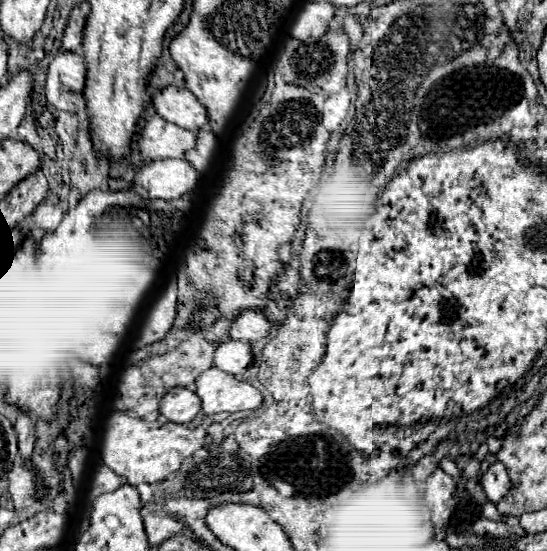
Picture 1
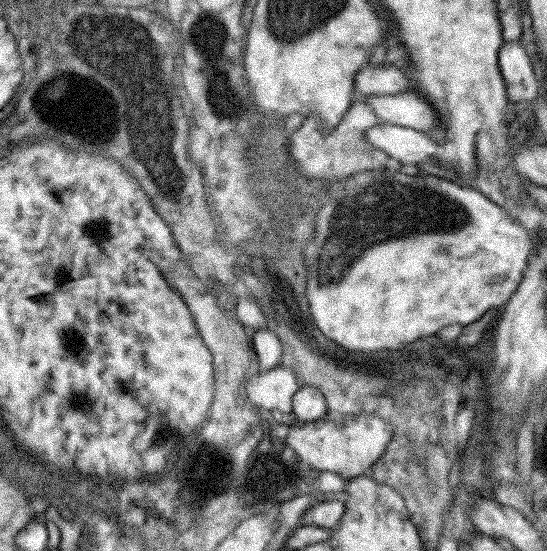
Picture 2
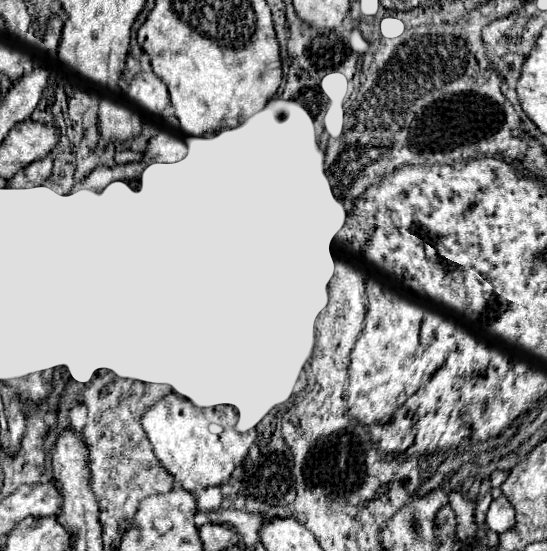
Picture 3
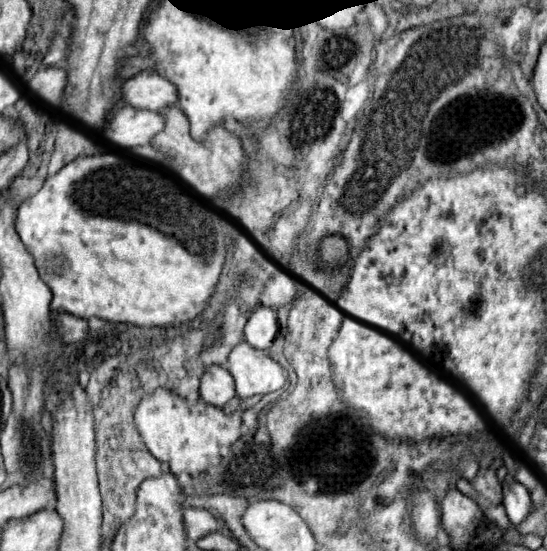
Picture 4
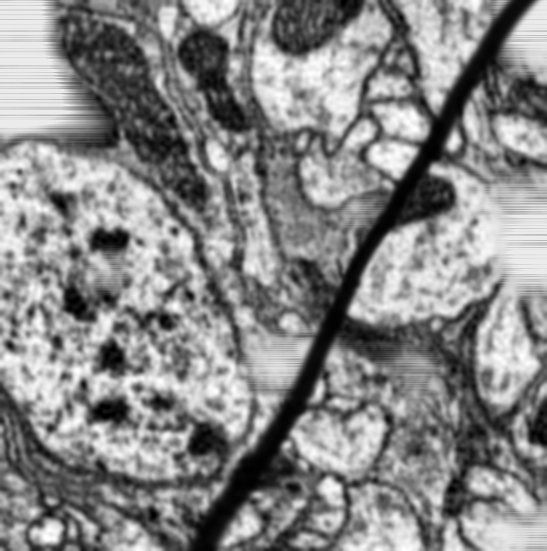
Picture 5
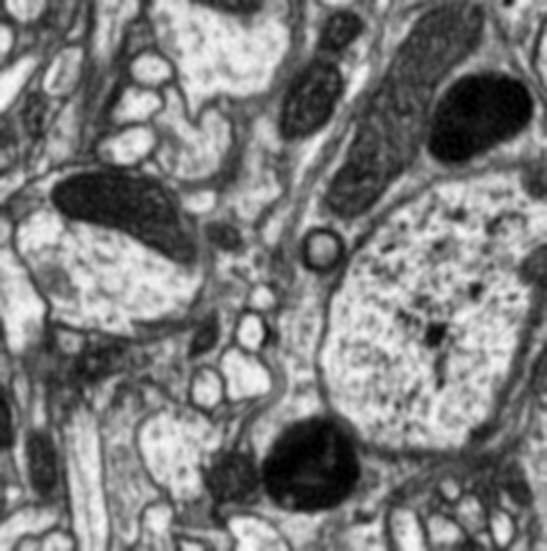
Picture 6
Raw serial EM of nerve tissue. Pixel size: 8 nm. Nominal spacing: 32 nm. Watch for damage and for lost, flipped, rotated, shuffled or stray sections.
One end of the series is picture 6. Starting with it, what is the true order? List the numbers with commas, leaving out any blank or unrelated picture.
6, 4, 1, 3, 2, 5

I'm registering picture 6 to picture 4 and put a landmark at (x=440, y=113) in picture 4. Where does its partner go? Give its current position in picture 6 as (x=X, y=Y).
(x=445, y=96)

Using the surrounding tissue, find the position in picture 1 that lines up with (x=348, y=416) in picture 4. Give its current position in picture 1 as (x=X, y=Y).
(x=329, y=434)

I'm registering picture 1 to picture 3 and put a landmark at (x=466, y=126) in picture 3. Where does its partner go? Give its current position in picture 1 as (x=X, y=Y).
(x=482, y=100)

